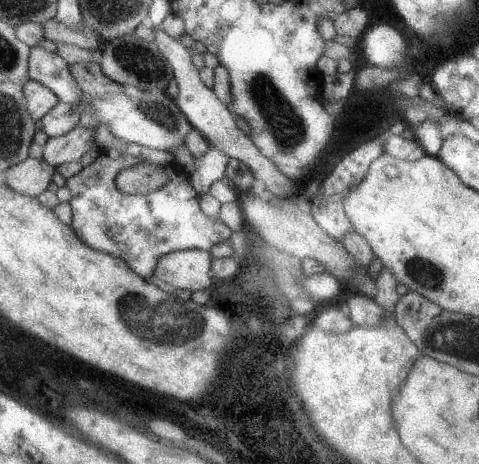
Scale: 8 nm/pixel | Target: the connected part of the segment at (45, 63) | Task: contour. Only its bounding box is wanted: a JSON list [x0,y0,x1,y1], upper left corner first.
[31,47,85,105]

